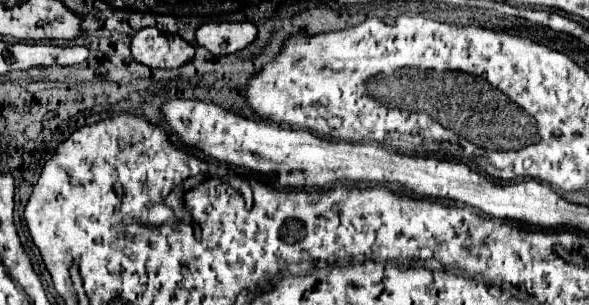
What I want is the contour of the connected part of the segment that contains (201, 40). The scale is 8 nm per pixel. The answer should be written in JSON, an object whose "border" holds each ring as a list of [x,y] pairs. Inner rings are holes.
{"border":[[[203,24],[197,30],[197,44],[207,48],[215,56],[227,56],[243,50],[257,38],[255,24]]]}

